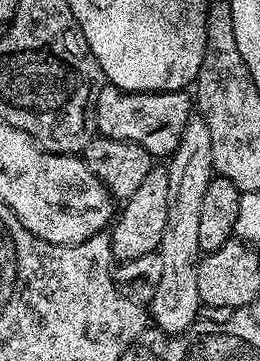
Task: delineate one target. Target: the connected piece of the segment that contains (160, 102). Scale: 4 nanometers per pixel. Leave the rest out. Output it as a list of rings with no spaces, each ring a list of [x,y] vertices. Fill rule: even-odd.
[[[105,83],[96,103],[96,131],[106,138],[131,140],[142,146],[152,157],[171,157],[182,142],[182,130],[194,119],[194,100],[187,91],[179,92],[123,92]]]

